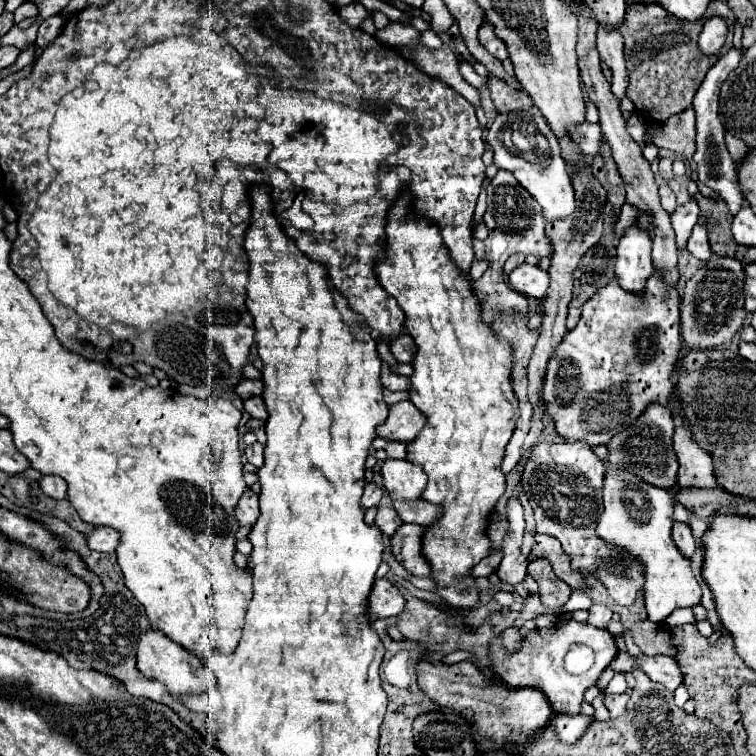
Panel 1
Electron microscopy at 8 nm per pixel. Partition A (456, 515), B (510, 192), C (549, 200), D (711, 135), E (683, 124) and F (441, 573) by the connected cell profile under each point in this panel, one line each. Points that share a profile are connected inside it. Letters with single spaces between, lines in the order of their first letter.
A F
B
C
D
E

